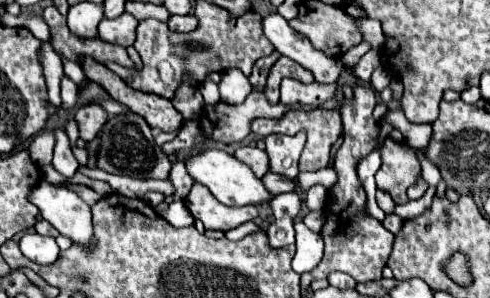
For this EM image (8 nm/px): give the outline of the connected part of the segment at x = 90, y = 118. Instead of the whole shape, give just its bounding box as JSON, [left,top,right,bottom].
[76,104,106,140]

